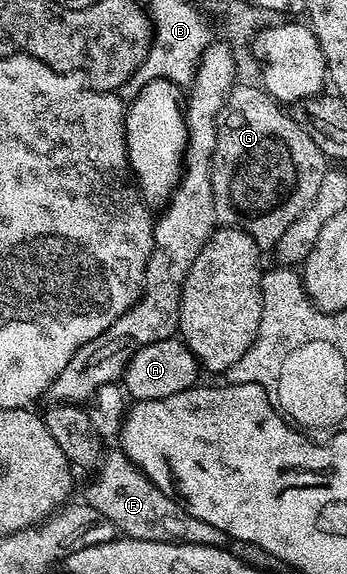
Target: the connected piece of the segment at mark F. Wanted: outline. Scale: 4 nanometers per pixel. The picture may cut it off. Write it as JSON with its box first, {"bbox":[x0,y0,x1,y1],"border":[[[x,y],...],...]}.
{"bbox":[86,450,228,548],"border":[[[121,450],[107,452],[99,462],[94,481],[88,489],[86,503],[103,512],[117,527],[123,538],[131,541],[155,541],[156,543],[176,543],[177,545],[199,545],[200,547],[227,548],[228,538],[220,527],[196,519],[182,505],[182,502],[164,495],[160,487],[152,483],[137,469]]]}

